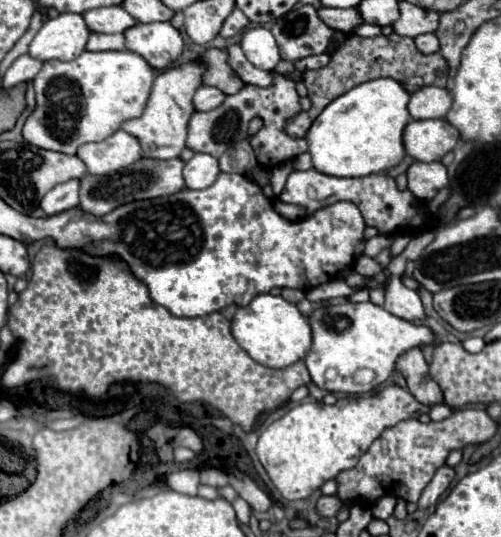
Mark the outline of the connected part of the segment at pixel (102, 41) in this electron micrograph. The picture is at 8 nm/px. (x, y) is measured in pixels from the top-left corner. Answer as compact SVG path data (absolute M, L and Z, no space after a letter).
M92 33L88 37L88 51L124 51L124 35L104 35L104 33Z

